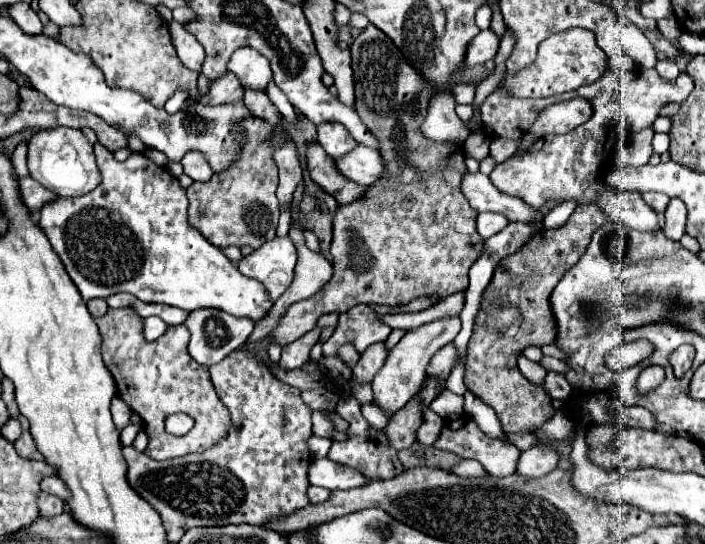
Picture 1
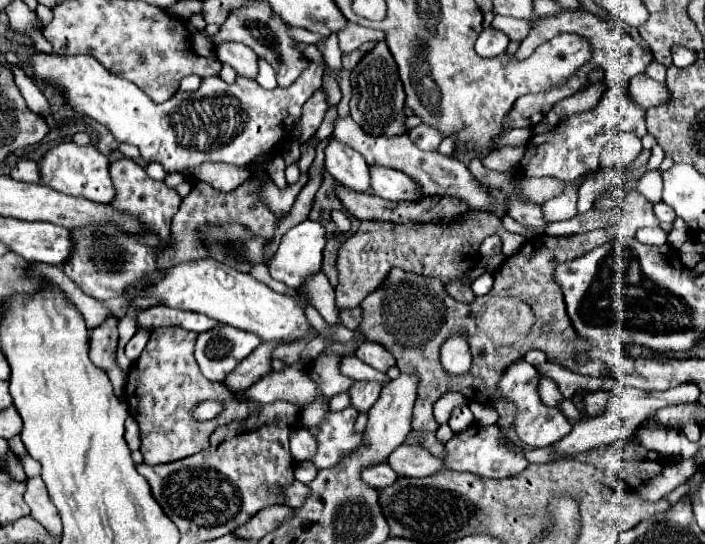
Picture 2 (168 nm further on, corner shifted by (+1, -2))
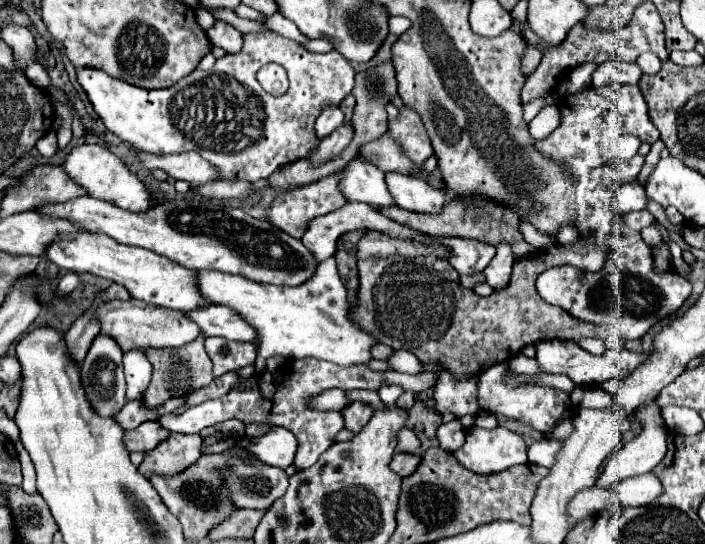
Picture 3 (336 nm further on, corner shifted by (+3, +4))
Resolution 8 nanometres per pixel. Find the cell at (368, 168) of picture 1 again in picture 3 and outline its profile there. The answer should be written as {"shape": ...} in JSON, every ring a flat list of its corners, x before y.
{"shape":[[386,172,386,184,394,198,394,202,400,208,412,210,412,212,440,212,442,204,448,200,448,196,424,182,416,176,404,176,398,172]]}

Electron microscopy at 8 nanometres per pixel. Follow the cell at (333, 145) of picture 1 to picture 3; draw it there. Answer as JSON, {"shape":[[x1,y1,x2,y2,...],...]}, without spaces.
{"shape":[[354,156,340,174,340,190,350,202,364,202,370,206,392,206,394,200,386,188,384,172,370,162]]}

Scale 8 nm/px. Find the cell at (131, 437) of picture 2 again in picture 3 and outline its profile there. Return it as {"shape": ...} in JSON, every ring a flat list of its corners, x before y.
{"shape":[[146,422,140,424,134,430,126,430,124,434,124,442,128,446,130,452,148,452,152,448,158,446,158,442,162,442,164,438,168,438,168,430,164,430,158,422]]}

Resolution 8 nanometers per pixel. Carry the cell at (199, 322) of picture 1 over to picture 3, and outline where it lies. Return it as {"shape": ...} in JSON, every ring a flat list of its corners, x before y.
{"shape":[[216,336,206,338,204,344,214,370,214,376,222,376,230,370,240,370,256,360,256,346,254,344,232,344,232,340,220,340]]}

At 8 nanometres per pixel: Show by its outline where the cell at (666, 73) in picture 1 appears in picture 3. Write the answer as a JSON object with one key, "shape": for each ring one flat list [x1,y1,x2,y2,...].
{"shape":[[652,52,642,54,642,56,636,60,636,64,642,68,642,72,644,72,644,74,654,74,654,72,658,72,658,70,660,70,660,66,662,66,660,58,658,58,656,54,652,54]]}

